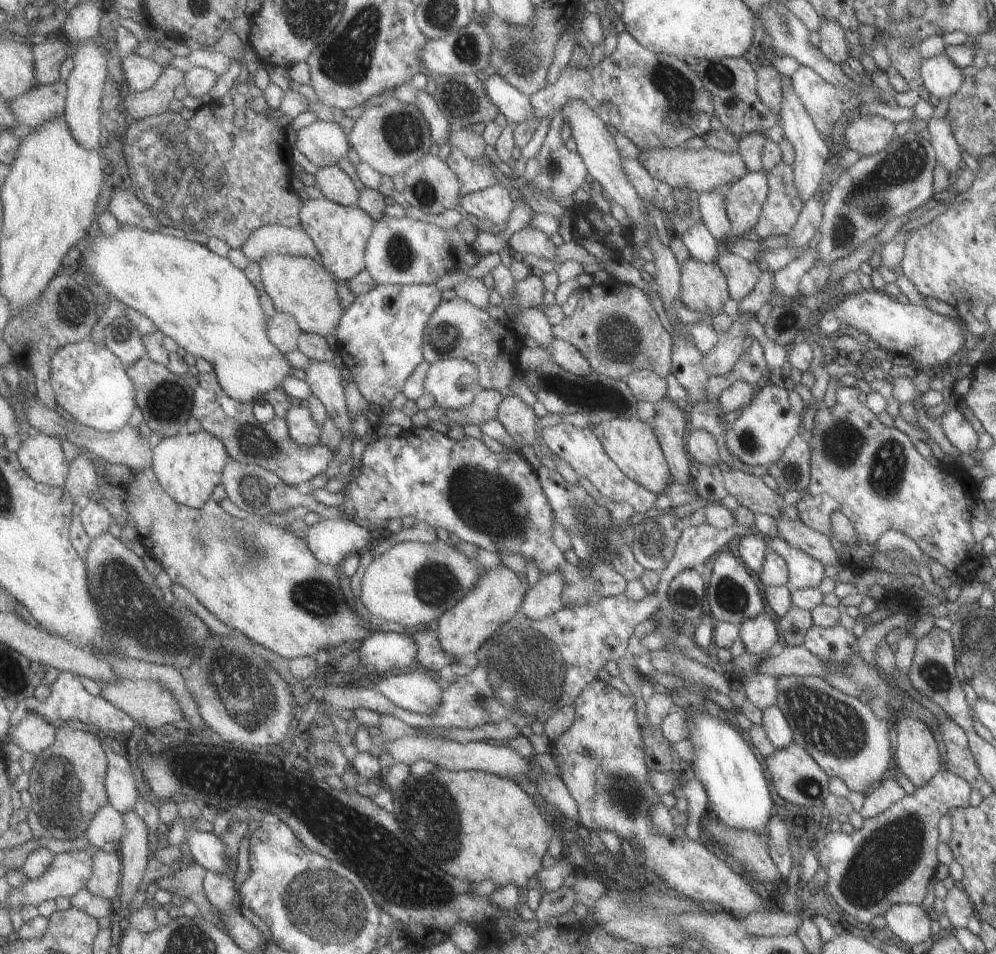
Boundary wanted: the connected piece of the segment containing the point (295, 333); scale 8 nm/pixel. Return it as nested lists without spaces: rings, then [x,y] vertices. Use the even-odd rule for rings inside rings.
[[[278,313],[269,320],[269,333],[272,342],[280,347],[280,350],[292,352],[298,350],[300,336],[305,331],[300,328],[298,319],[293,314]]]

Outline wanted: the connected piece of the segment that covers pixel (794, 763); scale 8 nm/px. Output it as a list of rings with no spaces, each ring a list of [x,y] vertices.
[[[792,742],[790,746],[777,749],[772,756],[768,756],[765,760],[765,769],[768,770],[776,792],[782,799],[800,807],[823,807],[826,798],[830,794],[828,790],[830,778],[810,758],[810,754],[806,750]]]

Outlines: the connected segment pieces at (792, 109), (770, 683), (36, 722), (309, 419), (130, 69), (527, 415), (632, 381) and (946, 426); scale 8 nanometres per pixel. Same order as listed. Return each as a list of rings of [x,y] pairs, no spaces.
[[[782,76],[782,104],[780,104],[778,120],[780,120],[785,138],[794,148],[795,157],[792,164],[792,180],[799,199],[802,200],[802,204],[806,204],[818,192],[818,186],[820,186],[820,182],[822,182],[822,178],[824,178],[824,174],[827,171],[827,159],[830,156],[828,146],[826,146],[823,137],[818,133],[814,120],[806,112],[804,104],[800,101],[800,96],[794,92],[790,77]]]
[[[754,672],[740,678],[739,683],[744,688],[746,700],[749,700],[762,712],[776,704],[776,696],[778,696],[776,678]]]
[[[30,710],[18,726],[12,724],[8,737],[14,745],[38,755],[56,742],[58,726],[59,724],[50,723],[42,714]]]
[[[295,407],[287,412],[287,421],[291,426],[296,442],[307,446],[321,444],[323,426],[316,422],[310,407]]]
[[[132,54],[122,62],[128,86],[133,92],[150,90],[160,82],[166,70],[156,60],[144,58],[139,54]]]
[[[516,395],[504,396],[498,406],[496,419],[520,447],[534,444],[536,414]]]
[[[647,369],[634,370],[623,379],[636,401],[658,404],[667,394],[667,378]]]
[[[948,408],[940,418],[944,435],[954,445],[954,448],[961,455],[974,455],[980,434],[976,433],[972,424],[966,420],[962,412]]]

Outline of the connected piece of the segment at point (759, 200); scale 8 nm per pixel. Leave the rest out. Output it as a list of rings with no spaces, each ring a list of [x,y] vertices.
[[[749,171],[730,185],[724,198],[726,215],[731,223],[730,237],[740,237],[754,228],[768,192],[767,174],[763,171]]]

